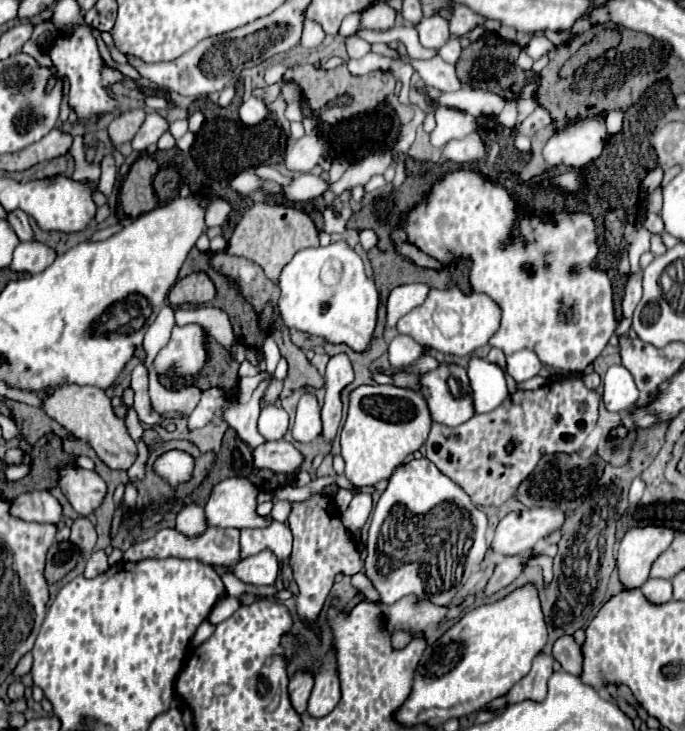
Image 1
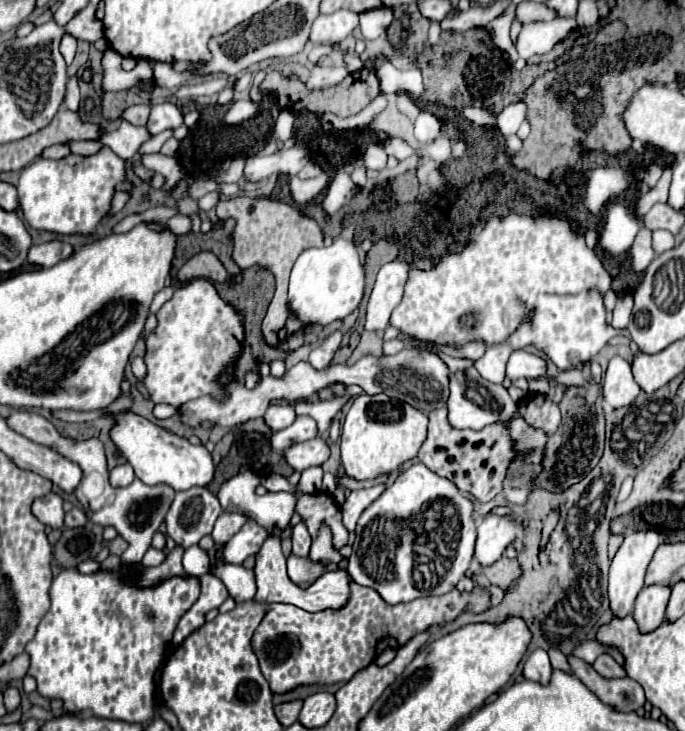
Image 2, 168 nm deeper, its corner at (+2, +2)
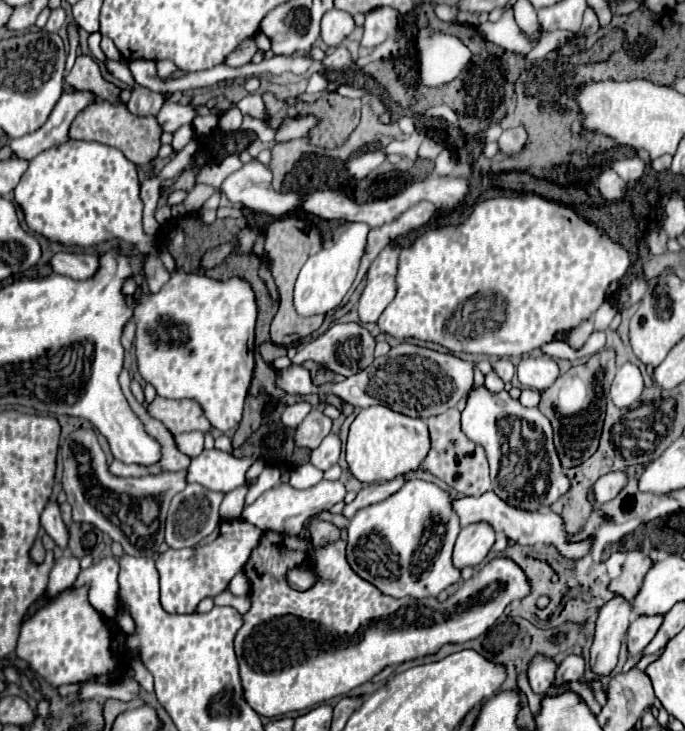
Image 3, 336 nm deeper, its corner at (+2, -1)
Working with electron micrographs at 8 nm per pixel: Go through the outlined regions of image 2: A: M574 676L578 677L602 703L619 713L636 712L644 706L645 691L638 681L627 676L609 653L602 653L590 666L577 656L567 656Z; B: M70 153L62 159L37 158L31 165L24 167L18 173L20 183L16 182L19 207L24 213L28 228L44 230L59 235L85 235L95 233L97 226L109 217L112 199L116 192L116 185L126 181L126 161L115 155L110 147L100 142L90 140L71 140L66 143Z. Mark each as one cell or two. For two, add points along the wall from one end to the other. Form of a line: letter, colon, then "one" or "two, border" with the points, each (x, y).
A: two, border (590, 666), (605, 678), (626, 676)
B: two, border (102, 147), (96, 152), (87, 155), (70, 152)

